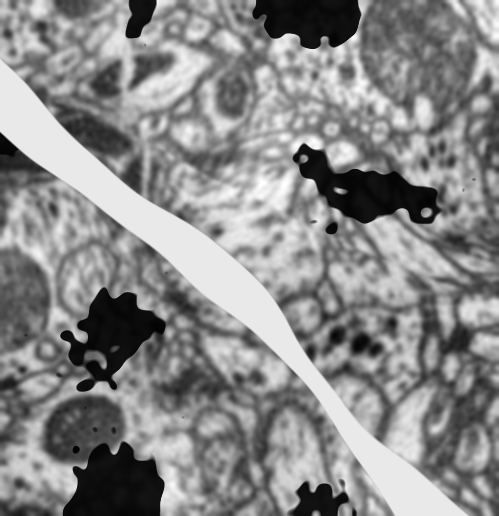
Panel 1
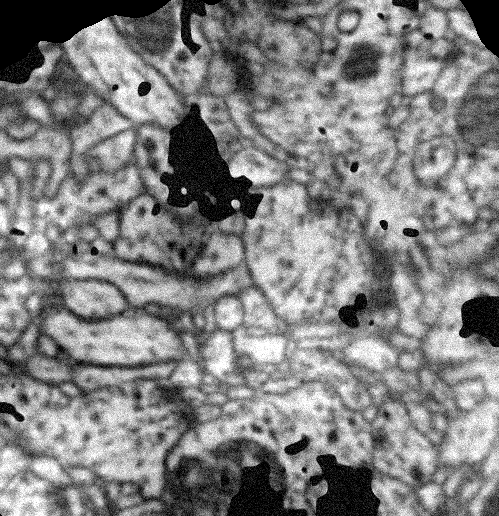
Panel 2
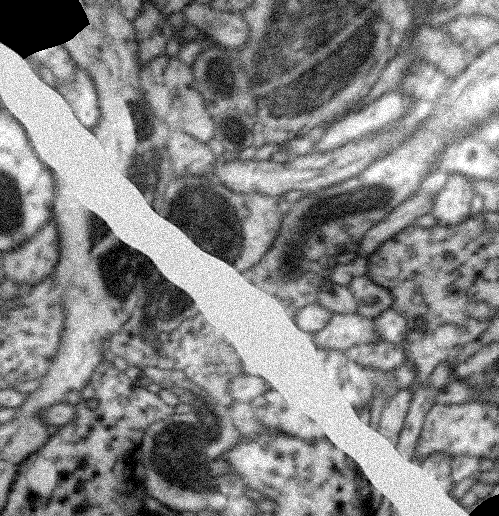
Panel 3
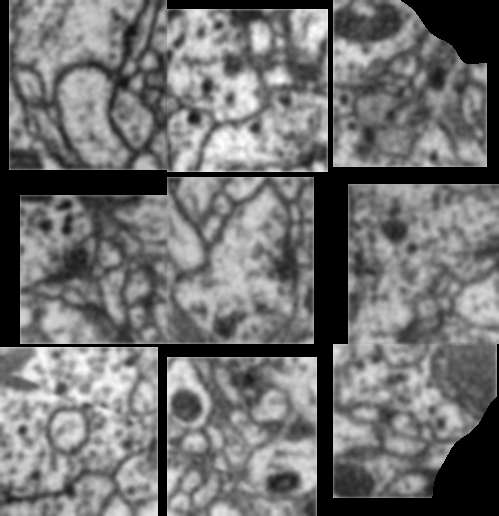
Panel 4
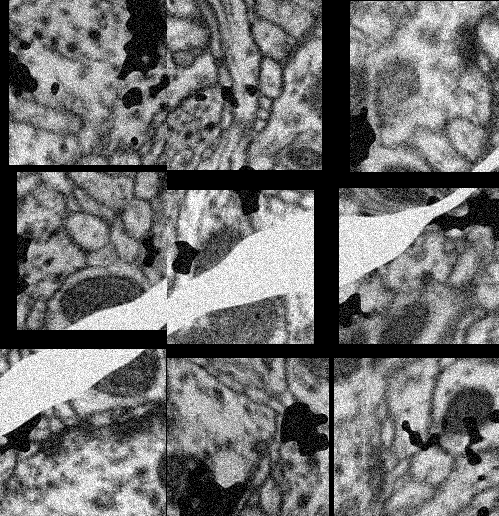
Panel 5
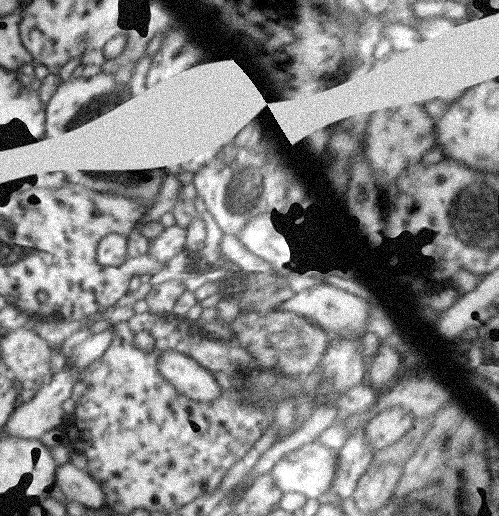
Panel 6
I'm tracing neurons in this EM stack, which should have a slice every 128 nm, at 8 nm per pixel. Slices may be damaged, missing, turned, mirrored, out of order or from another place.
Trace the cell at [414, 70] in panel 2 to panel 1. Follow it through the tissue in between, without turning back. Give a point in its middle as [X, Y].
[30, 390]

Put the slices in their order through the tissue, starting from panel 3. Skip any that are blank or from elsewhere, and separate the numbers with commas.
3, 5, 6, 4, 2, 1

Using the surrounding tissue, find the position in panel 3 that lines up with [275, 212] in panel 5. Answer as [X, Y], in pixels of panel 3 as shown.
[209, 161]

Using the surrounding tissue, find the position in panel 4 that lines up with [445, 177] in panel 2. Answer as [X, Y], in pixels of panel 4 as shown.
[386, 370]

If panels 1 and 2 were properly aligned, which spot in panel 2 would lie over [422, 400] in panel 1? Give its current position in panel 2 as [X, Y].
[101, 187]

